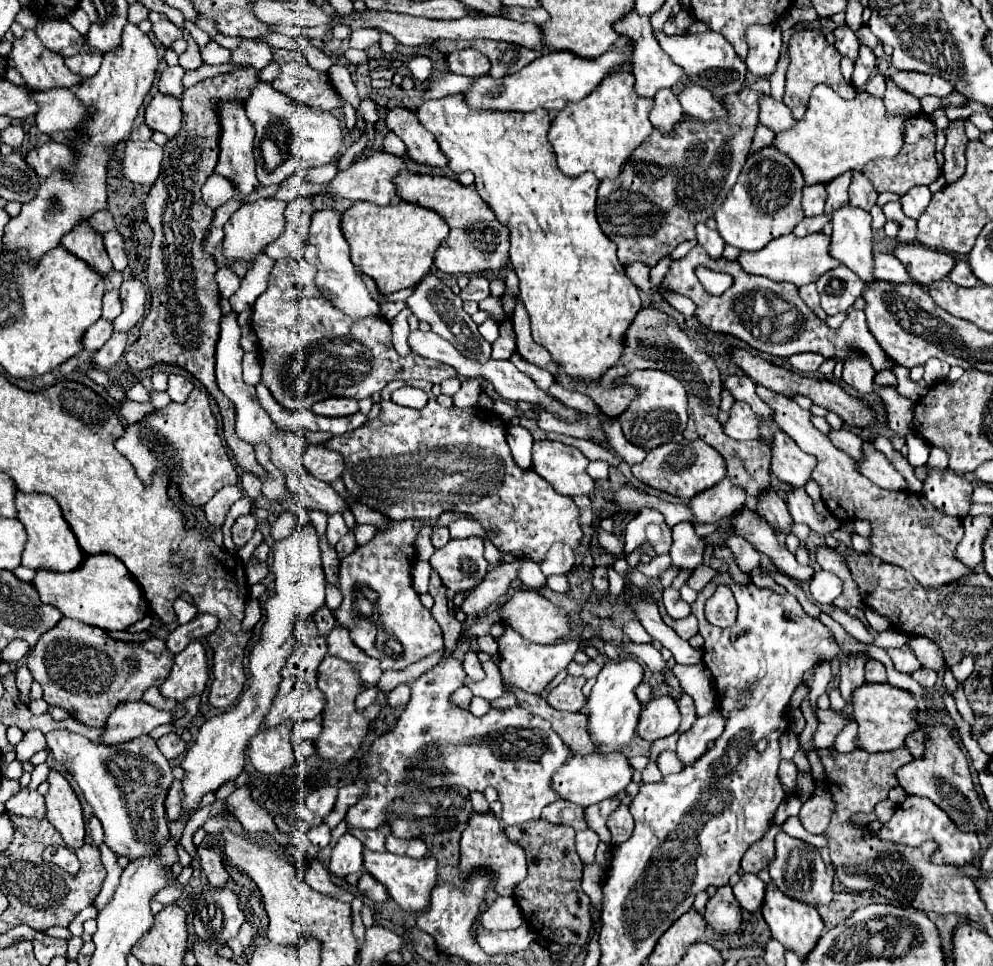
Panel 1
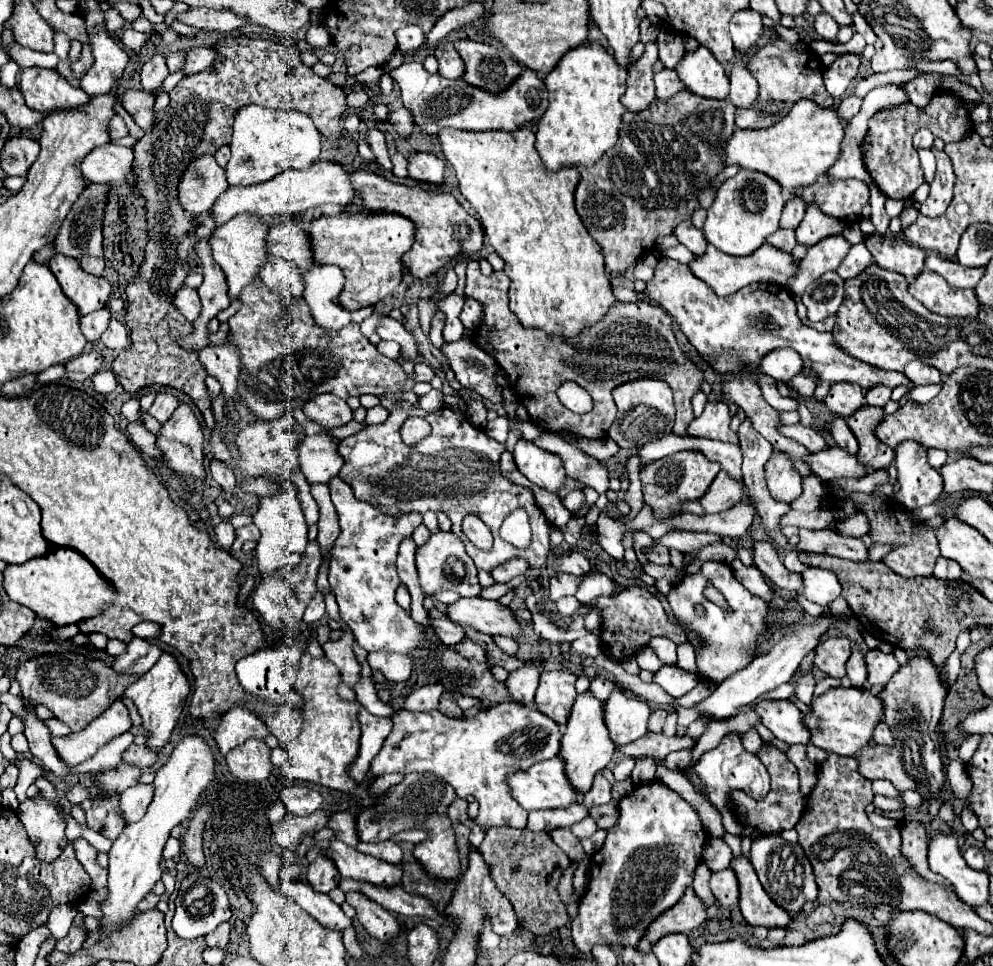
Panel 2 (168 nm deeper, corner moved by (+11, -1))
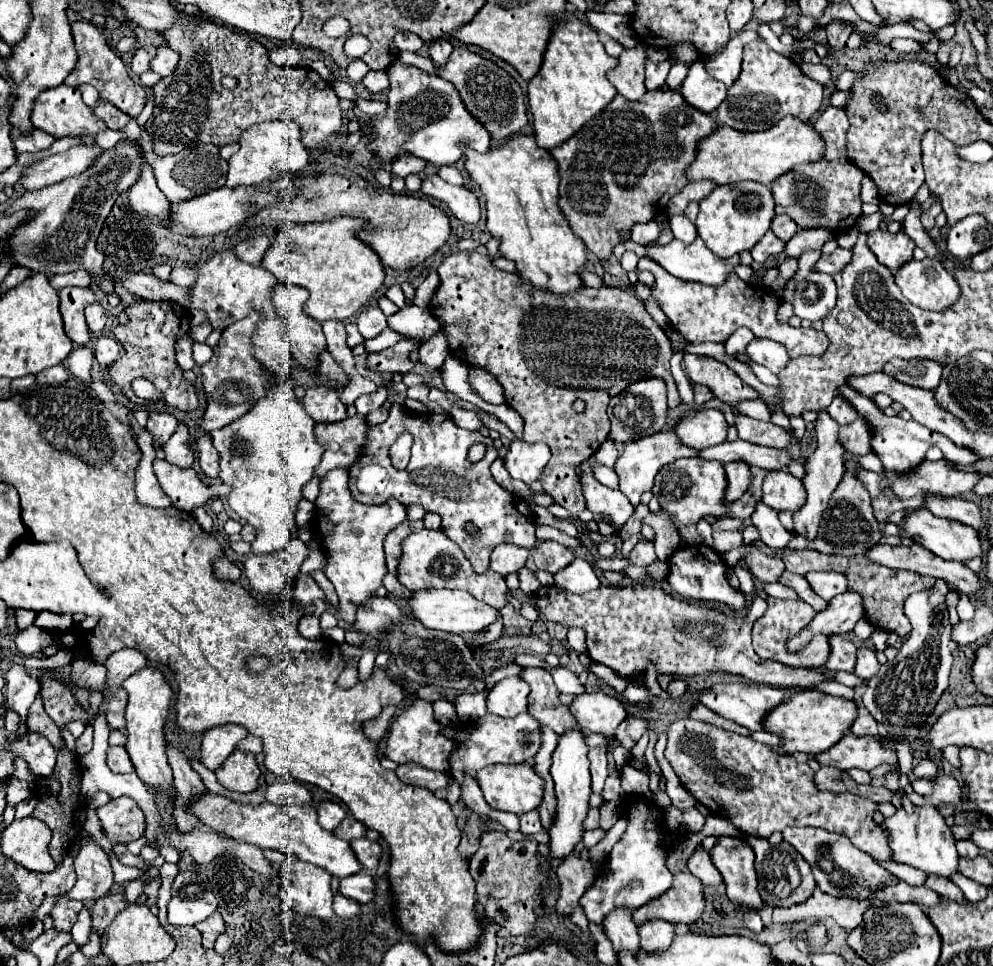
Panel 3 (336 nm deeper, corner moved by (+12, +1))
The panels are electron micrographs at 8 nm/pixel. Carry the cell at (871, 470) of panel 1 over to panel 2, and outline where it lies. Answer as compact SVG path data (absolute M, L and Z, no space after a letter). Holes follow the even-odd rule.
M831 446L825 452L809 454L805 458L805 464L809 464L811 472L823 482L829 482L833 478L863 478L867 474L865 466L859 464L855 456L837 446Z

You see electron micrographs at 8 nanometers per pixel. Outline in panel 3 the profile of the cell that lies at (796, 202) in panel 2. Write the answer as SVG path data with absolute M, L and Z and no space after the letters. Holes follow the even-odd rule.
M778 214L778 216L774 216L774 220L772 220L772 232L774 232L780 240L788 242L788 240L796 234L796 230L798 230L798 226L796 226L796 222L794 222L788 214Z

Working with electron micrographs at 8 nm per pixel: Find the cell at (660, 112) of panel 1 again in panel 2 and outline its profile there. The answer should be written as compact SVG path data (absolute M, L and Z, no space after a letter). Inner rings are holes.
M649 42L645 44L645 52L643 56L637 60L637 64L633 64L633 68L629 70L629 78L627 78L627 90L621 98L623 106L629 112L641 112L645 108L651 106L651 102L655 100L655 88L653 88L653 64L657 62L658 45L657 42Z

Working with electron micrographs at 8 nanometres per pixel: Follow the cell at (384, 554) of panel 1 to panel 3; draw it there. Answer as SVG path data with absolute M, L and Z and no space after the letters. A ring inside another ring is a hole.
M332 470L320 482L320 496L316 504L316 528L322 534L324 550L328 556L326 576L338 594L336 616L348 624L354 622L356 610L366 600L374 598L382 588L382 578L388 574L384 556L384 538L390 530L400 526L406 516L406 506L398 500L388 500L380 506L366 506L356 502L348 490L348 472Z

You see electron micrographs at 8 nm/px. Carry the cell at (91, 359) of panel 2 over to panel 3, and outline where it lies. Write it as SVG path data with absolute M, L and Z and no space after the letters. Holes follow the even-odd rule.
M64 364L52 366L48 370L42 370L40 374L36 374L36 382L38 384L64 384L70 378L70 372Z

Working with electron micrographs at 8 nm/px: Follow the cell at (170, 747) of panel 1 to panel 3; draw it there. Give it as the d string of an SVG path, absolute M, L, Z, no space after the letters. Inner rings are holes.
M116 746L116 748L108 748L108 768L114 774L124 774L124 772L134 772L134 764L126 752L124 746Z

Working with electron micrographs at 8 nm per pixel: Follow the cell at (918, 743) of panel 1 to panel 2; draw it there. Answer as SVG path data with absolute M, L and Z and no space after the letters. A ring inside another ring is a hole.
M883 722L883 724L877 724L877 728L873 730L873 742L875 744L885 744L885 746L891 746L893 744L893 736L889 732L889 726Z

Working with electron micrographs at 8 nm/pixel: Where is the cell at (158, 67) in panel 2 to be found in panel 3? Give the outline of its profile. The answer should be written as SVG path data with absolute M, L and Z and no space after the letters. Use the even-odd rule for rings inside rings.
M142 46L142 48L138 48L138 50L134 52L134 58L132 58L132 72L134 72L136 76L148 72L154 56L156 56L156 48L154 48L154 46Z

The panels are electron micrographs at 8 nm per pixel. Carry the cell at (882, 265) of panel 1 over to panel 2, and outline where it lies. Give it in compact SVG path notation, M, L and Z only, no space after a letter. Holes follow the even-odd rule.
M861 242L861 244L855 244L855 246L849 248L845 260L841 260L841 264L837 266L835 272L837 272L843 280L847 280L847 278L857 276L857 274L859 274L861 270L865 270L871 262L873 262L873 256L869 254L869 250L865 248L865 244Z

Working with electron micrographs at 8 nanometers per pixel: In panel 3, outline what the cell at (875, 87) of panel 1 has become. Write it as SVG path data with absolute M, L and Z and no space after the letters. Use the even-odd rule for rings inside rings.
M828 106L814 126L824 134L826 154L818 166L800 166L800 170L792 170L792 174L784 174L772 182L776 214L788 214L798 228L826 226L832 232L842 232L854 226L862 216L862 202L858 196L862 172L846 158L846 132L850 128L848 114L844 108Z

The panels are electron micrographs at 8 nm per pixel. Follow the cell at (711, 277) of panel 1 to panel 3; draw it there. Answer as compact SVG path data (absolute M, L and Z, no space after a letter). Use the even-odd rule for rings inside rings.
M696 238L692 244L672 240L666 246L646 244L646 248L648 256L664 266L670 274L690 282L722 286L734 272L734 264L708 250L702 238Z

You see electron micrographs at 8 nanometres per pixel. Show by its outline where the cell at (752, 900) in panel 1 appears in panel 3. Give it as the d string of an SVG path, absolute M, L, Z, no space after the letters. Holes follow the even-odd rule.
M694 852L690 862L688 862L688 870L704 884L704 886L712 886L712 888L720 888L724 884L722 874L718 872L718 868L712 864L710 856L706 852Z

